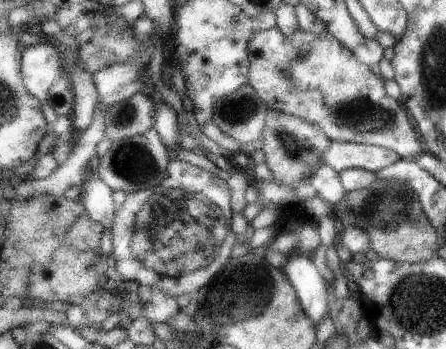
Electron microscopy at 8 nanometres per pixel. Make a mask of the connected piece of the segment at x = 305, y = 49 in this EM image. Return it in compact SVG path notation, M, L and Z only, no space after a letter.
M277 27L257 32L249 43L249 85L272 111L296 115L317 124L332 142L376 145L396 152L400 159L415 161L422 153L423 144L408 120L406 110L384 92L384 79L376 78L368 66L364 66L337 37L325 30L318 34L307 33L300 28L286 35Z

